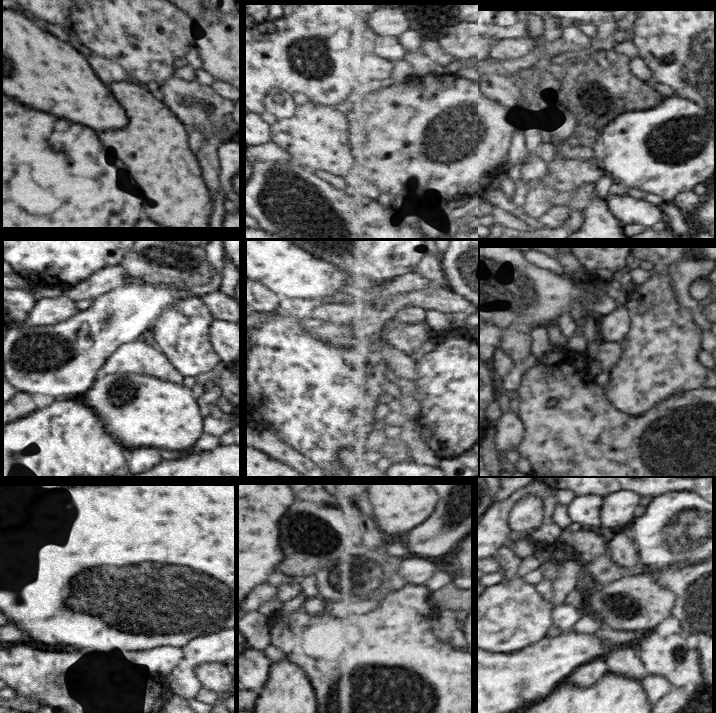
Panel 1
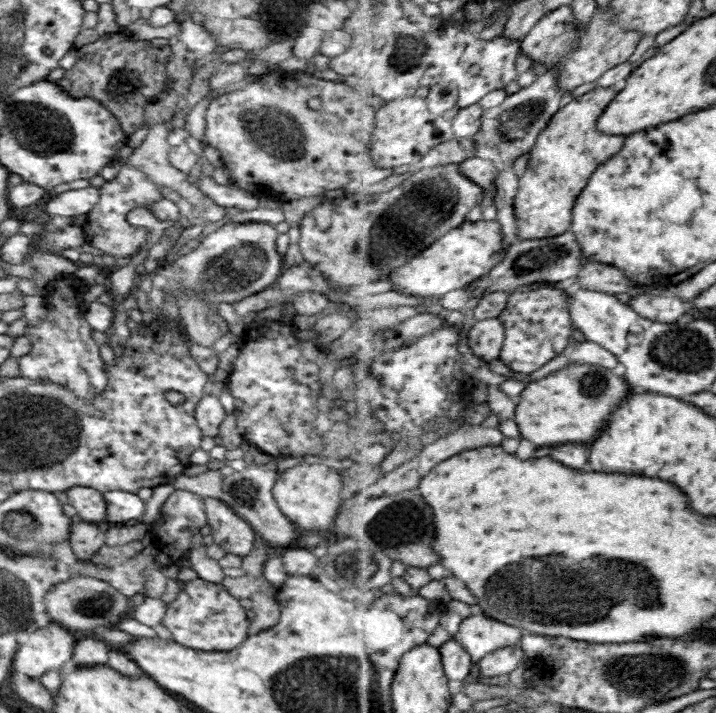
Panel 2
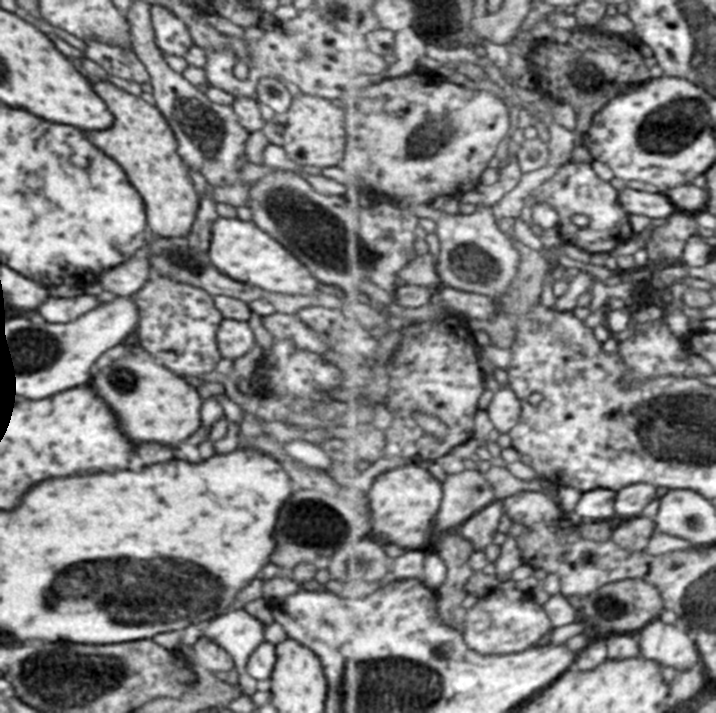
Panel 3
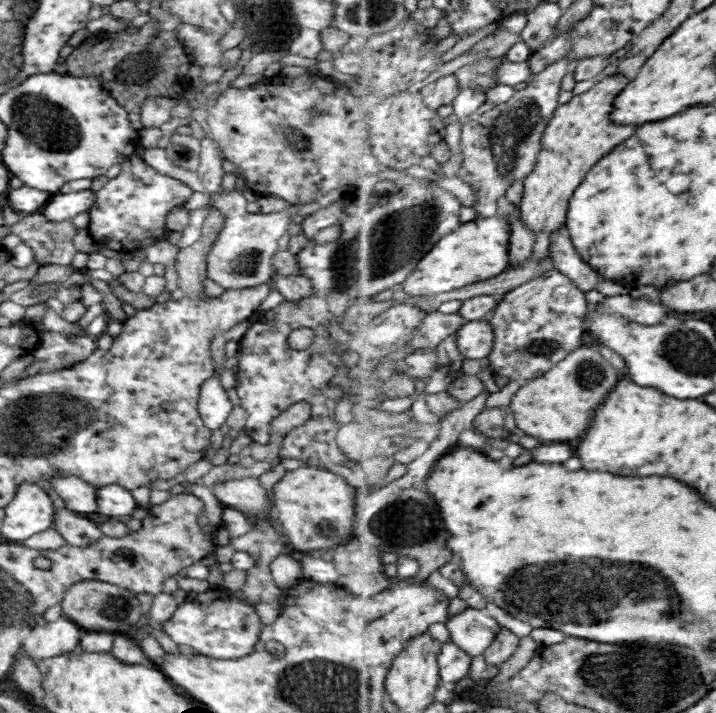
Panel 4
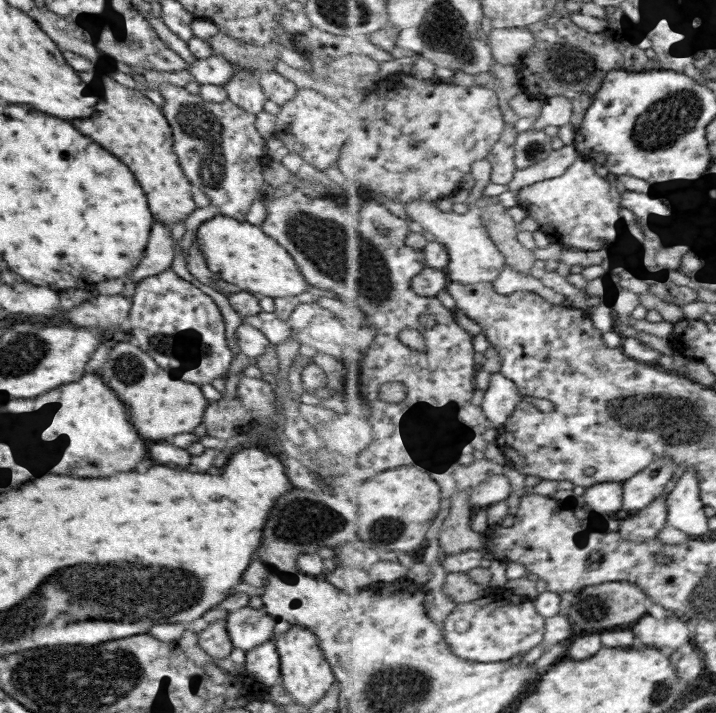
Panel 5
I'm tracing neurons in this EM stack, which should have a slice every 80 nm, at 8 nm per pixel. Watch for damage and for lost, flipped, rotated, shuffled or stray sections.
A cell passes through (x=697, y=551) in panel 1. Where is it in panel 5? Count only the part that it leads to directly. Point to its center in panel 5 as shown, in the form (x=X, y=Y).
(x=685, y=509)

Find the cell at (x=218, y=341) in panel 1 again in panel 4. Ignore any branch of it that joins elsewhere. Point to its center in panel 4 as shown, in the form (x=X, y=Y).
(x=475, y=339)

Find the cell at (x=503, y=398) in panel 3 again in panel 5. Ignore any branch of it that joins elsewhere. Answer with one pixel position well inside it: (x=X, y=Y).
(x=503, y=398)

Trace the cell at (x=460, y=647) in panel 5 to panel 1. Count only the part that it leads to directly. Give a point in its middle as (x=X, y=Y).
(x=510, y=617)

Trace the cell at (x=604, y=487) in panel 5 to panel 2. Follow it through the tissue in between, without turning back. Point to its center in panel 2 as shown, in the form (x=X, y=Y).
(x=120, y=506)

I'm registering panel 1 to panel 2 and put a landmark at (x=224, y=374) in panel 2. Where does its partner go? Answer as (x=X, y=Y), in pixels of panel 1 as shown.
(x=493, y=384)

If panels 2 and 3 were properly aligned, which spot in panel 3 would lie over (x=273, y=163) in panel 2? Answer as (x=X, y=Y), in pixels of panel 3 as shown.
(x=442, y=163)

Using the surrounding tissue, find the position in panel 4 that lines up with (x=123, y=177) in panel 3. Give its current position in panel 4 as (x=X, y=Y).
(x=592, y=177)

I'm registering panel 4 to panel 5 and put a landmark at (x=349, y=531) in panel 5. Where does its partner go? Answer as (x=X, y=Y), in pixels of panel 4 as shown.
(x=366, y=531)

